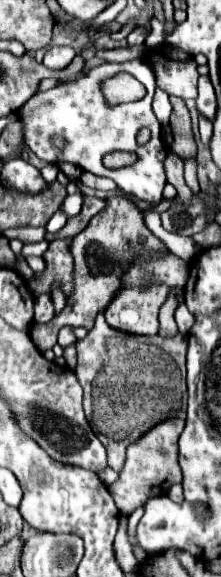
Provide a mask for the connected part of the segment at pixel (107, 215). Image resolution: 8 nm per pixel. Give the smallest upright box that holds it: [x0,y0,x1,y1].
[32,197,168,351]

